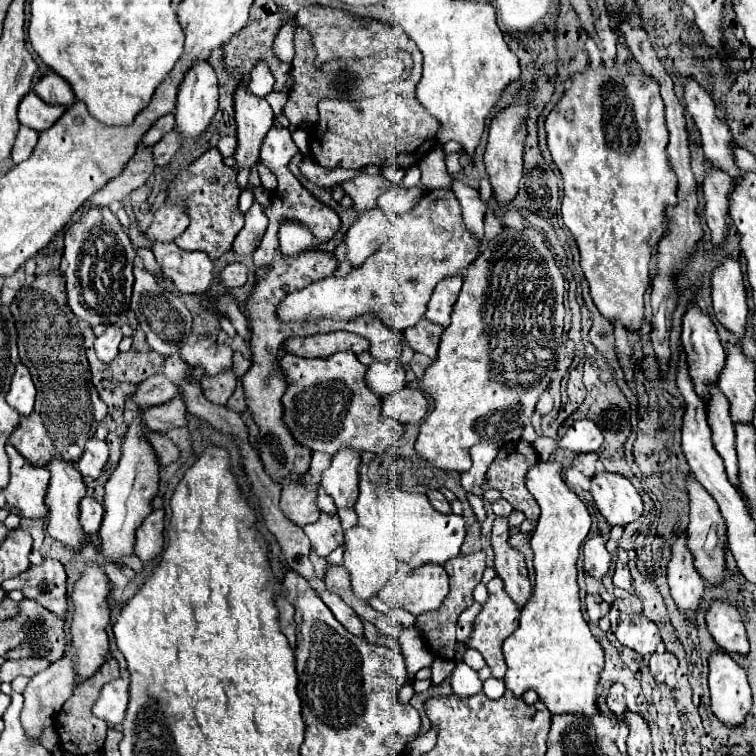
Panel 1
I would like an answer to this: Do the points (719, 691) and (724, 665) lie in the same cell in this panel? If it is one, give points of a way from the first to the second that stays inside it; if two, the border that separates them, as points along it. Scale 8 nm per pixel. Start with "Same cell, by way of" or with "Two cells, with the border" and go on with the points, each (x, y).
Same cell, by way of (713, 684)

